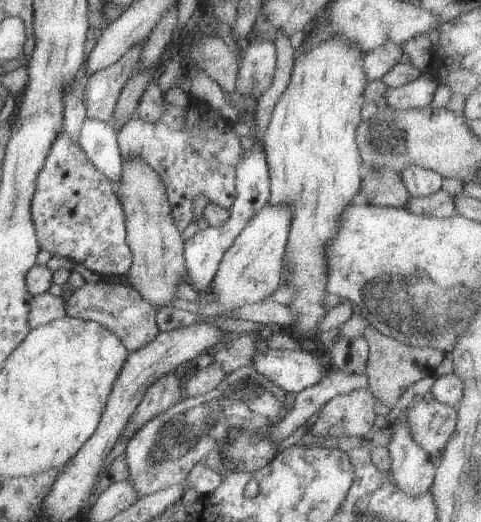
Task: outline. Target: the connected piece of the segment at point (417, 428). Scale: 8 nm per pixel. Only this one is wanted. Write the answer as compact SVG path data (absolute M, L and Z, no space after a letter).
M433 399L432 402L412 402L403 411L406 414L406 419L412 427L412 435L415 442L417 442L421 449L428 455L428 458L437 463L441 457L439 454L444 452L450 437L455 431L457 425L456 408L451 407Z

